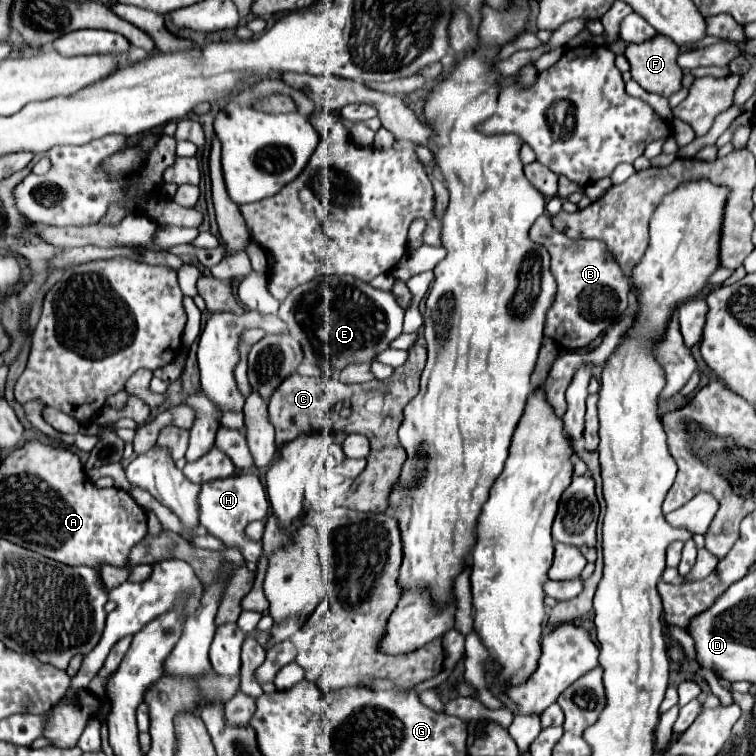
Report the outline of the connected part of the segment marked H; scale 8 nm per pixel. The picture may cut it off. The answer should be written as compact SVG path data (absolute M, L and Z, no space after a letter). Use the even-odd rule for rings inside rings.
M237 474L223 480L211 480L201 486L199 492L199 520L209 534L221 538L225 546L239 546L245 560L255 562L261 556L261 544L251 542L245 536L245 526L253 520L263 520L269 514L269 498L265 486L257 474Z

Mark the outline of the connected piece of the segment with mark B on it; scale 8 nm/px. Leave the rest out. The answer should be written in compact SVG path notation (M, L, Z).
M543 214L529 230L529 238L547 248L551 256L551 274L557 282L557 292L551 308L547 310L545 330L563 350L581 350L589 346L609 324L615 324L625 308L629 296L629 280L623 276L619 266L607 248L599 240L579 240L571 242L567 236L551 226L551 216Z

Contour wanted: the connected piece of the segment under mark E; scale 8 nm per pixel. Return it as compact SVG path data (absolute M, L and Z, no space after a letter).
M317 276L305 284L295 286L287 298L279 304L279 318L287 324L289 334L299 342L303 358L309 364L319 366L325 372L339 374L349 364L371 364L377 354L387 350L389 344L403 332L405 310L397 304L395 296L385 290L377 290L371 284L355 276Z

